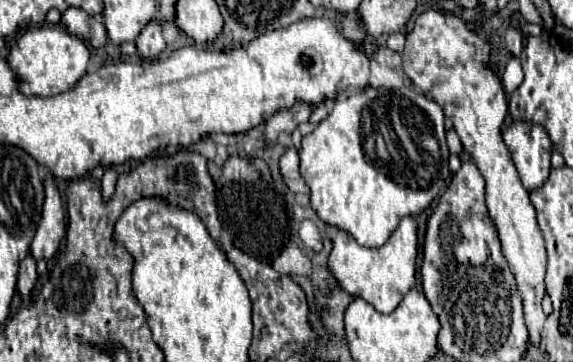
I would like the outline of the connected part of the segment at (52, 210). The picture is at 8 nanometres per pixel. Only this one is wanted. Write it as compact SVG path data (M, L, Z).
M47 180L43 218L39 222L35 240L31 242L31 256L35 260L51 260L59 250L63 236L65 236L65 220L63 220L61 194L53 184L53 180Z

